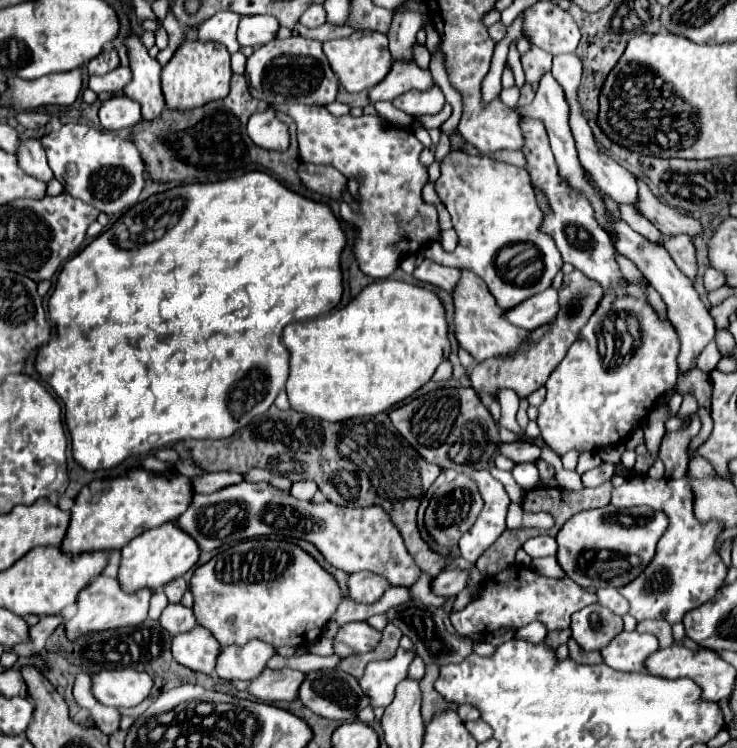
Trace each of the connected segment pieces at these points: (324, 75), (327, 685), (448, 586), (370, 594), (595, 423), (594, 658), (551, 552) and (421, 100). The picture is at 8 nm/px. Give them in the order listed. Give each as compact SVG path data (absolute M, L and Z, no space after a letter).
M291 36L287 40L275 38L273 42L259 46L245 66L245 78L255 98L267 104L315 104L327 106L337 96L337 76L333 74L327 56L321 50L321 42L303 36Z
M339 668L333 670L319 670L319 672L309 672L303 686L299 688L299 698L301 702L313 710L315 714L329 718L329 720L341 720L341 722L353 722L357 720L357 714L371 706L369 696L361 690L359 680Z
M451 570L441 572L431 582L431 592L443 598L455 598L461 590L465 590L467 584L467 572L465 570Z
M357 572L357 574L349 576L347 596L351 596L355 602L361 602L361 604L373 604L389 588L391 588L391 584L387 582L387 578L373 574L373 572Z
M627 282L627 290L623 294L607 294L601 300L589 322L581 328L579 338L567 350L561 364L551 372L545 388L547 396L539 406L539 430L541 438L551 446L559 456L569 450L581 452L601 452L607 446L617 446L639 426L641 418L647 418L651 408L663 398L663 394L677 384L679 366L679 338L669 322L661 322L655 310L647 304L645 292Z
M569 640L569 658L573 662L579 662L579 664L601 664L603 658L599 652L585 652L585 650L579 650L579 646Z
M535 536L529 538L523 544L523 550L531 556L531 558L541 558L541 556L555 556L557 552L557 542L553 536Z
M439 86L435 90L419 92L419 90L409 90L393 100L393 106L411 114L411 116L421 116L421 114L435 114L443 108L445 98Z

